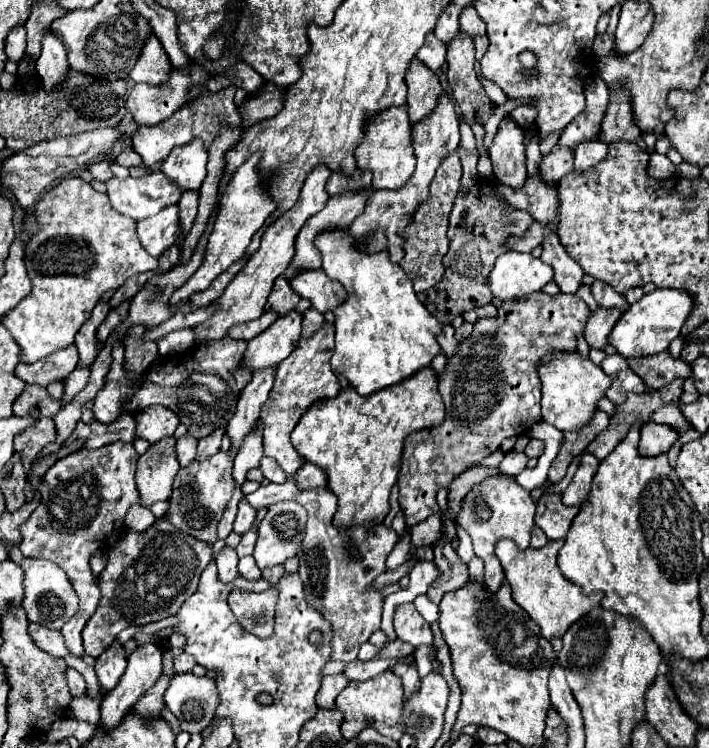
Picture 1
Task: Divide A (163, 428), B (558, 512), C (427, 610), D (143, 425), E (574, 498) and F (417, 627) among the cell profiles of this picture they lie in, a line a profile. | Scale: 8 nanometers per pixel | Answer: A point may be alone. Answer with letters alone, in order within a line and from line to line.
A D
B
C
E
F

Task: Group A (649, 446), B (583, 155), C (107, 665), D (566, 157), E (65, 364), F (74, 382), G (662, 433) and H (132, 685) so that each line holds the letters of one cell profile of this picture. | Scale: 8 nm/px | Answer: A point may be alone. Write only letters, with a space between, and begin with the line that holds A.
A G
B
C
D
E
F
H

